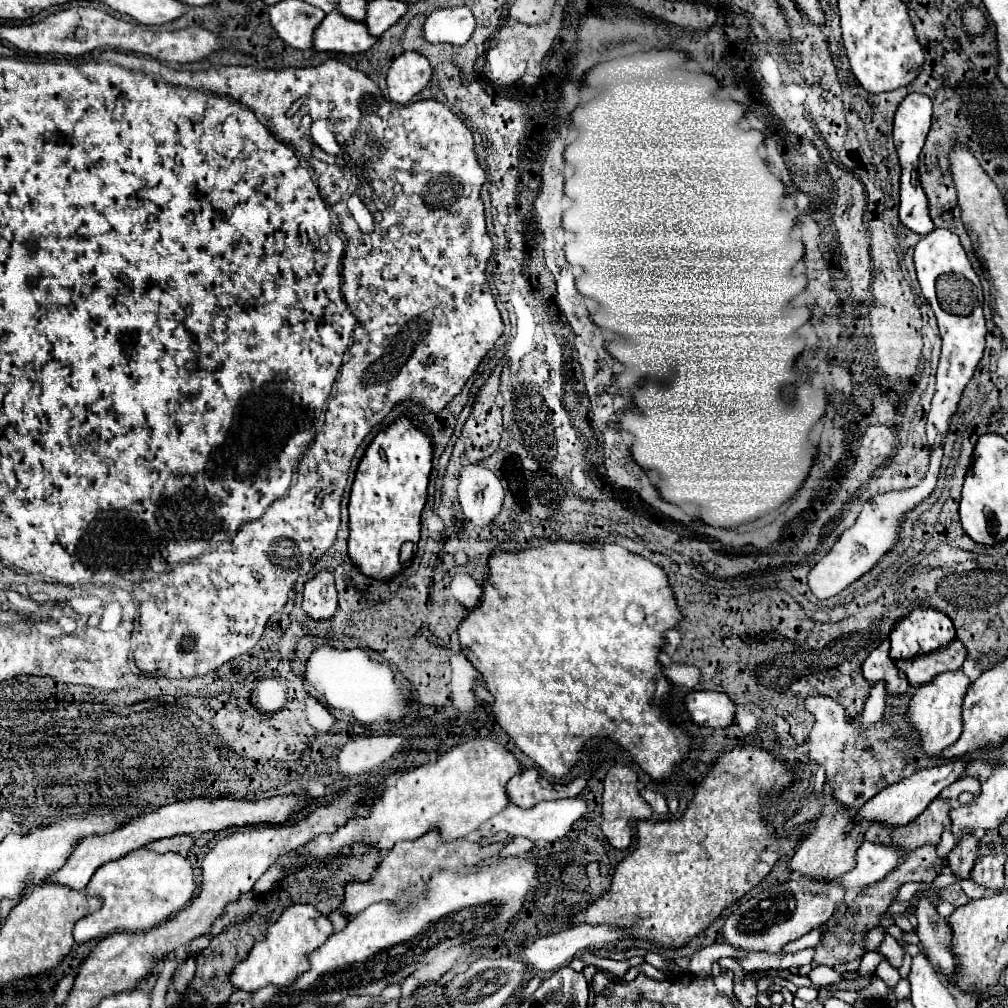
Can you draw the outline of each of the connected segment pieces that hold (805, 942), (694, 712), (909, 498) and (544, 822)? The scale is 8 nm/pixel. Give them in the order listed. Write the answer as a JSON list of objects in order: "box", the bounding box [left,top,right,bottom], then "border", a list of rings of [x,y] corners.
[{"box":[783,929,822,954],"border":[[[814,929],[808,934],[802,936],[800,939],[789,942],[784,946],[783,952],[794,954],[806,948],[815,947],[817,942],[820,940],[822,931],[819,929]]]},{"box":[684,692,734,728],"border":[[[688,692],[684,696],[684,706],[698,726],[722,728],[734,722],[734,702],[720,692]]]},{"box":[808,476,936,598],"border":[[[936,476],[922,480],[920,482],[922,488],[916,486],[916,488],[908,488],[908,490],[892,490],[892,492],[878,494],[878,496],[870,498],[868,502],[864,502],[854,526],[846,528],[838,536],[838,540],[834,542],[830,552],[820,562],[816,562],[814,568],[810,570],[808,586],[810,586],[812,594],[816,598],[832,598],[840,590],[844,590],[848,584],[852,584],[856,578],[866,574],[898,542],[898,518],[930,496],[930,492],[936,486],[934,478]]]},{"box":[480,796,588,842],"border":[[[582,796],[566,798],[566,800],[542,800],[532,808],[520,808],[516,804],[508,804],[500,814],[492,816],[488,822],[480,826],[482,836],[492,836],[496,832],[506,832],[508,836],[524,836],[534,842],[554,842],[558,838],[564,838],[566,832],[572,828],[576,820],[580,820],[588,812],[588,804]]]}]

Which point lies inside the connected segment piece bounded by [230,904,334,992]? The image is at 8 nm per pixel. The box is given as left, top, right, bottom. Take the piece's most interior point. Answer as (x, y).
(277, 959)

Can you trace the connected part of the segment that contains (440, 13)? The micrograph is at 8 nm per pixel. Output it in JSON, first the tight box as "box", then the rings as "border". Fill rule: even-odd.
{"box":[422,6,474,46],"border":[[[456,6],[434,10],[426,16],[422,26],[422,36],[430,44],[456,44],[462,46],[468,42],[474,30],[474,16],[470,8]]]}

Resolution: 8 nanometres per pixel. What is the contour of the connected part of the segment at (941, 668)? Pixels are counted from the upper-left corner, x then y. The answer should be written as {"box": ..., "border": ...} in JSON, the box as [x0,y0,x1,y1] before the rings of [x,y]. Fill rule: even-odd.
{"box":[896,640,966,686],"border":[[[952,640],[948,646],[942,646],[934,652],[928,652],[910,660],[896,660],[896,666],[908,676],[908,682],[912,686],[920,686],[932,680],[932,676],[940,672],[958,670],[964,658],[966,658],[964,644],[960,644],[960,640]]]}

